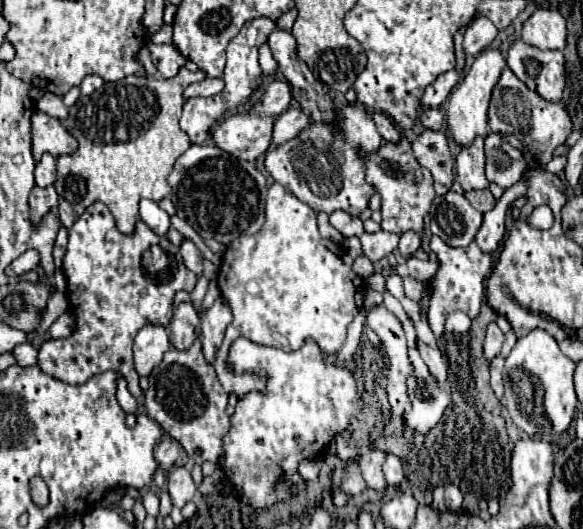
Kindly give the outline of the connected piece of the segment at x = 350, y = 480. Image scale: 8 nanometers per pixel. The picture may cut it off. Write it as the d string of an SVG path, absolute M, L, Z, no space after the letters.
M350 464L348 470L334 470L332 474L332 488L346 492L346 494L360 494L366 490L366 482L360 474L358 464Z

